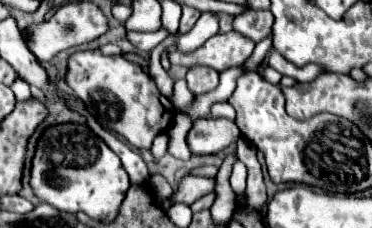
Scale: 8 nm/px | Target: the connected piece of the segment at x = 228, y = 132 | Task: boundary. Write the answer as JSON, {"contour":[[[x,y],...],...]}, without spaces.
{"contour":[[[198,118],[188,132],[190,152],[196,156],[218,154],[236,142],[240,136],[238,126],[226,118]]]}

